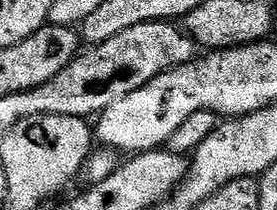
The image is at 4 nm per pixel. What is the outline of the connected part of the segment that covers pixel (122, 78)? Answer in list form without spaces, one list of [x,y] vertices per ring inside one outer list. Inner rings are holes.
[[[171,21],[133,25],[117,33],[117,37],[109,37],[109,41],[76,55],[65,70],[39,90],[24,92],[19,99],[22,114],[98,116],[99,112],[113,105],[113,101],[121,101],[158,75],[191,62],[197,55],[195,43],[196,40],[182,26]]]

